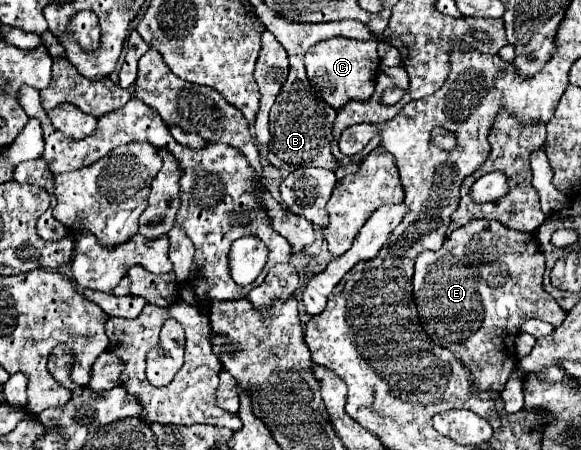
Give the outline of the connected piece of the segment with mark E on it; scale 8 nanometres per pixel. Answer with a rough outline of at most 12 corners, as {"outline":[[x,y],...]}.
{"outline":[[481,218],[415,260],[413,300],[475,390],[525,318],[559,326],[535,232]]}

